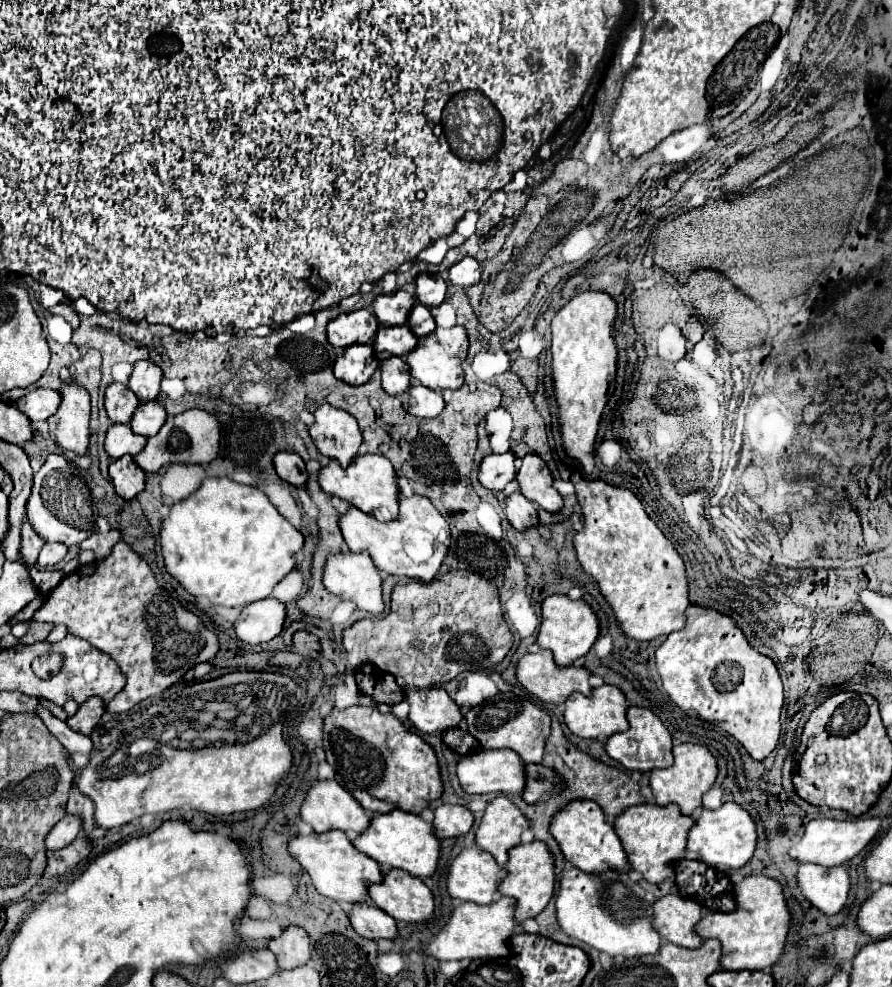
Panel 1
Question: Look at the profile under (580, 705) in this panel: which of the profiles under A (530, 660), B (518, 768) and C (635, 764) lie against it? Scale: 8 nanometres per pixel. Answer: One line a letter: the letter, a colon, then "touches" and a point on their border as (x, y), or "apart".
A: touches (579, 692)
B: apart
C: touches (627, 723)

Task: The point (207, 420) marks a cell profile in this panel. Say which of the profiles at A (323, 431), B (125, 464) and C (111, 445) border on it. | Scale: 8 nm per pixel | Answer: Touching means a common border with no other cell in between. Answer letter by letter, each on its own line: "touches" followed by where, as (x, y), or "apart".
A: apart
B: touches (139, 466)
C: touches (143, 448)

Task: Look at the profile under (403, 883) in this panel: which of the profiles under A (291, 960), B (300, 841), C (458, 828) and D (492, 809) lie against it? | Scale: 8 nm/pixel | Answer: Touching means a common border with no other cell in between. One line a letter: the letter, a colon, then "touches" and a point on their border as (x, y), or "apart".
A: apart
B: touches (374, 884)
C: apart
D: apart

